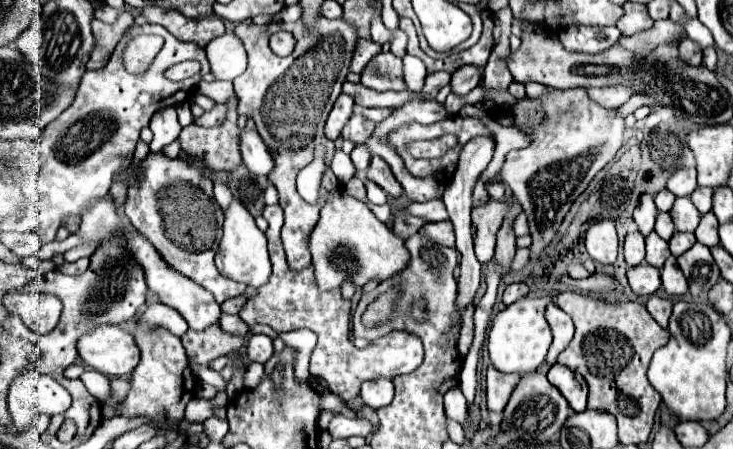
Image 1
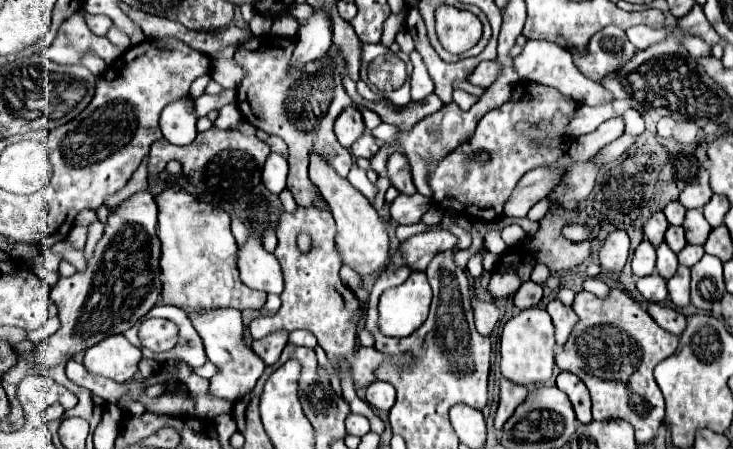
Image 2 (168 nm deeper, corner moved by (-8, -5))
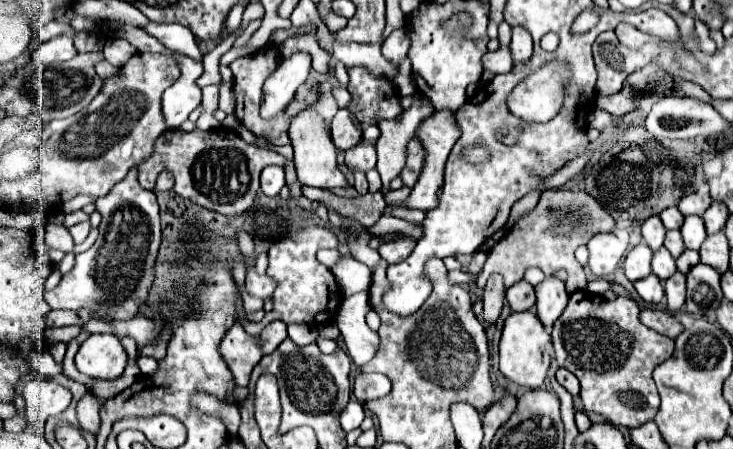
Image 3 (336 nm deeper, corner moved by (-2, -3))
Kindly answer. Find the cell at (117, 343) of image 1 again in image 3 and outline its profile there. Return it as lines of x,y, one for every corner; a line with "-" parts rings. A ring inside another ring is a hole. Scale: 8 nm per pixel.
92,334
76,352
76,366
96,380
116,380
126,368
126,350
114,334

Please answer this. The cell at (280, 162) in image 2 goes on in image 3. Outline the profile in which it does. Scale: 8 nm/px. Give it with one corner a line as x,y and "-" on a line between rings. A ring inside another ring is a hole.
268,166
262,170
262,192
266,196
278,196
284,184
286,180
282,166

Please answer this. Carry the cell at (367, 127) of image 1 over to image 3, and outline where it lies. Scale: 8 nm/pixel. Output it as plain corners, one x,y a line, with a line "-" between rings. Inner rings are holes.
360,142
356,148
346,152
346,166
350,170
360,170
368,172
376,166
376,148
372,144

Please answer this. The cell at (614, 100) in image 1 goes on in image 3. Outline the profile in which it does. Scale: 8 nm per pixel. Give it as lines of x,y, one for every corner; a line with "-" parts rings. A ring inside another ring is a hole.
514,26
510,48
512,48
512,56
514,56
516,64
530,60
530,56
532,56
532,36
530,36
530,32
522,26

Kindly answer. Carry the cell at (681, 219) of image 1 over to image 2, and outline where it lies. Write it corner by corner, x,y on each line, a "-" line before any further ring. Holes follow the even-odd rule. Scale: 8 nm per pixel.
686,210
684,218
684,230
686,230
686,240
690,244
704,244
712,226
706,222
702,210

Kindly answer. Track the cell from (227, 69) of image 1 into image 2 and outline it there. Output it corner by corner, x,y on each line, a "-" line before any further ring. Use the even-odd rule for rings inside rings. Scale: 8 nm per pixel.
234,58
230,60
216,60
210,70
212,80
216,80
222,88
238,88
242,78
246,76
244,66
240,66

